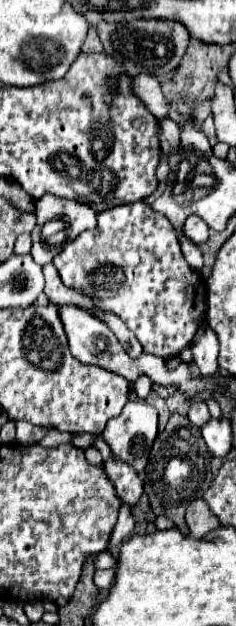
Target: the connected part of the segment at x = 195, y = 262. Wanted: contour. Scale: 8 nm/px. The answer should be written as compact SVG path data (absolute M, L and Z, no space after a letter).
M186 236L180 238L180 246L182 246L182 254L184 254L186 262L188 262L196 272L202 274L204 264L202 264L202 252L200 252L200 248L198 248L198 246L192 246L192 242L188 242Z

